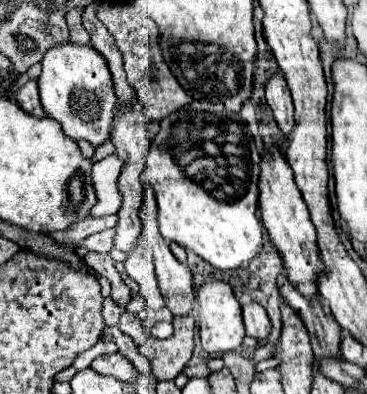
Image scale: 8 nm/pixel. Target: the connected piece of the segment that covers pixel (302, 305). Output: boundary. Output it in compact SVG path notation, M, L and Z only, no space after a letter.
M286 273L278 277L278 289L282 299L298 311L298 315L304 319L306 329L310 333L312 351L318 359L342 359L340 353L340 325L324 313L322 305L318 301L310 303L306 301L288 281Z

